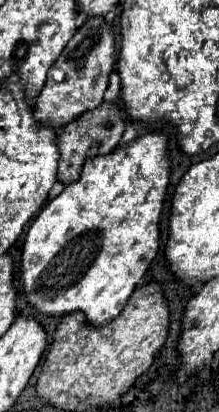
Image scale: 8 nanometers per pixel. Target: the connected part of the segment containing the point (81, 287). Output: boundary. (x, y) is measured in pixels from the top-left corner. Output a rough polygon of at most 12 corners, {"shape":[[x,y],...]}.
{"shape":[[168,135],[88,159],[36,215],[28,303],[124,309],[160,249]]}

